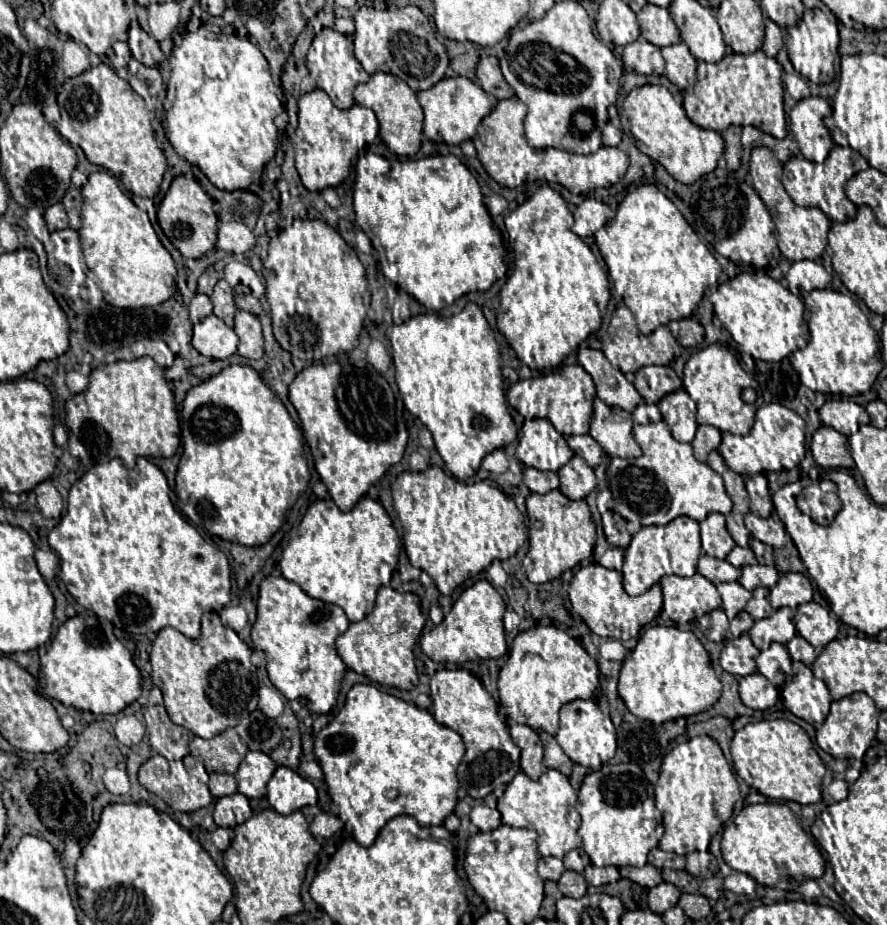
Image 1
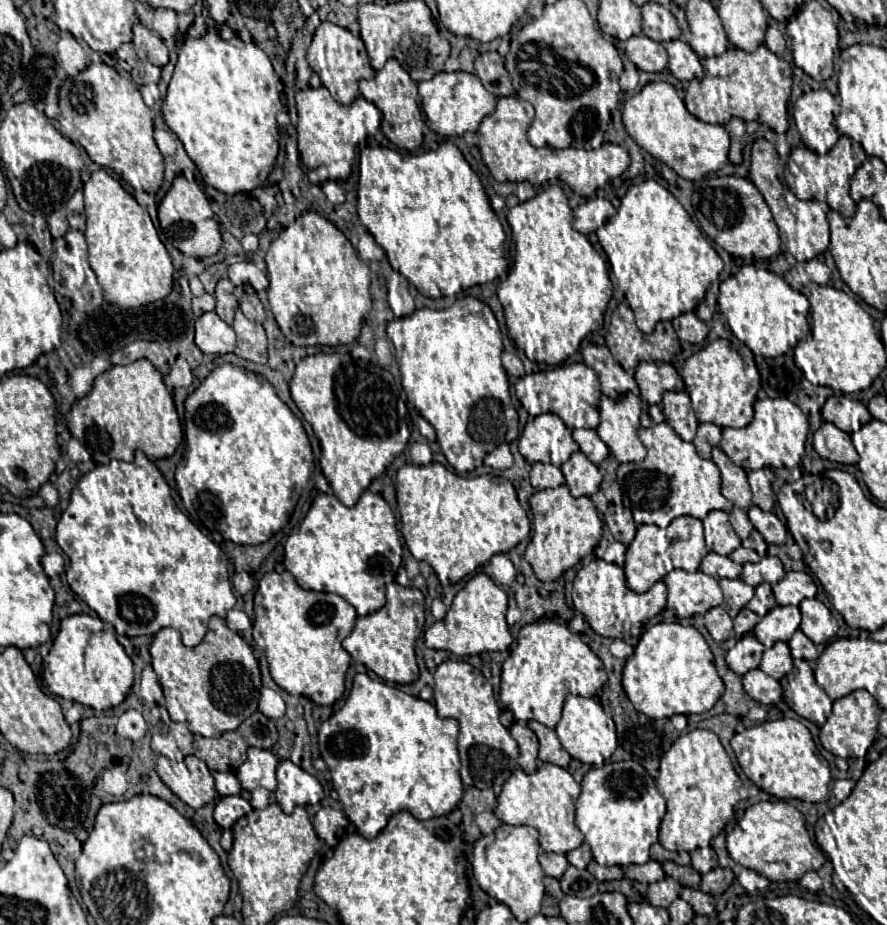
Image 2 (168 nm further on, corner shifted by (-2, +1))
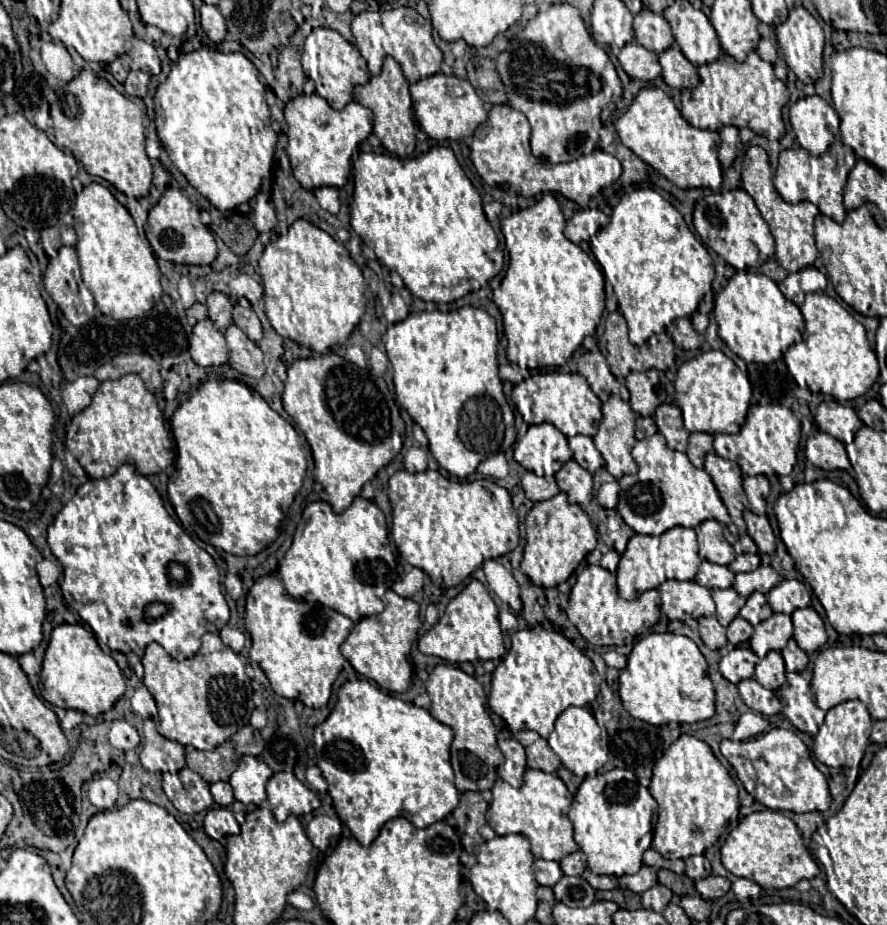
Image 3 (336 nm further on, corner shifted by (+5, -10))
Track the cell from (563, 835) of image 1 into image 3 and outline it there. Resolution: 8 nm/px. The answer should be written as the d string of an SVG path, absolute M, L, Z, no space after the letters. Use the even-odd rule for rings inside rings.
M527 768L523 776L523 786L513 788L503 780L497 780L491 788L493 800L489 806L487 822L497 836L521 834L529 840L531 852L535 858L559 862L563 856L577 852L579 846L573 840L573 824L567 818L573 794L567 790L563 780L557 774L547 774L543 770Z

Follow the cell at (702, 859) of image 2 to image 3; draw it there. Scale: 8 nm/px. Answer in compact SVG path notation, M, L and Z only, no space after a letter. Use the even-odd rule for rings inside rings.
M695 855L685 860L685 874L693 880L703 878L711 873L711 865L704 855Z

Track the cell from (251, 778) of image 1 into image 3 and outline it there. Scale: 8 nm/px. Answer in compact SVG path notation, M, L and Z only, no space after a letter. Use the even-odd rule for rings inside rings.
M241 756L237 770L231 774L229 784L233 786L235 798L243 804L261 804L267 800L265 784L273 770L259 756Z

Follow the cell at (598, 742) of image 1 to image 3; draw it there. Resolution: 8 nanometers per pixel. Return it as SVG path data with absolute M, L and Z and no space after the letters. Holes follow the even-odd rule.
M577 706L565 708L557 716L555 730L547 738L547 742L551 750L559 756L561 764L575 776L581 776L581 778L595 776L597 770L603 768L603 764L607 762L607 738L603 736L601 728L595 722L595 716L587 708L577 708Z

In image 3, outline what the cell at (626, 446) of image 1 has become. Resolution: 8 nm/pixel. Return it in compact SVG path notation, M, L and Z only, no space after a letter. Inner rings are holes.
M613 394L603 404L603 420L593 438L595 448L605 458L605 468L619 480L625 474L637 474L637 462L631 458L635 446L635 412L629 402Z

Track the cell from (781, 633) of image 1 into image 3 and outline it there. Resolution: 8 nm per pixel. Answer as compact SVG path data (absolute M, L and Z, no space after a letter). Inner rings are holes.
M773 614L771 618L767 618L755 626L755 632L749 642L751 642L751 650L759 658L765 658L765 654L771 650L783 650L783 646L787 646L791 636L793 636L791 616Z

